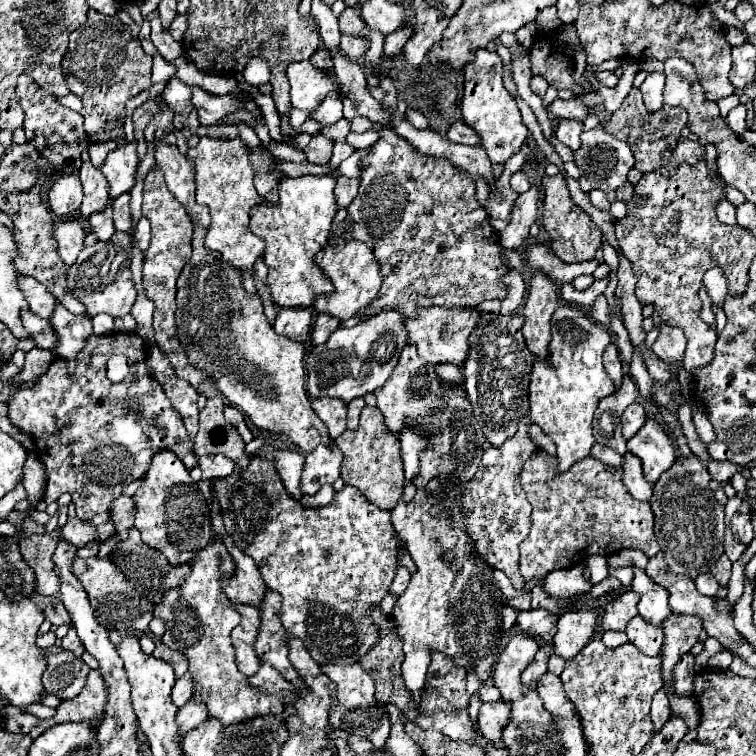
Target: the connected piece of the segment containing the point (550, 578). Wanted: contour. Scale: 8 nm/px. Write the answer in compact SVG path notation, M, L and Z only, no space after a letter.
M584 565L556 570L543 578L543 589L554 598L572 598L584 594L594 585L583 578Z

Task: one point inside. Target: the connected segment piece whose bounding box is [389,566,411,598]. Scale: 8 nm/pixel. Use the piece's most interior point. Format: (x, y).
(401, 580)

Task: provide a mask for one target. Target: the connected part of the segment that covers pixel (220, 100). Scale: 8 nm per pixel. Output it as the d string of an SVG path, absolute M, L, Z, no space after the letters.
M193 88L193 106L197 108L199 114L199 122L201 126L213 126L219 124L227 114L239 110L239 108L247 108L251 114L255 114L259 120L259 112L253 106L255 102L239 102L235 96L211 96L207 92L203 92L201 88Z

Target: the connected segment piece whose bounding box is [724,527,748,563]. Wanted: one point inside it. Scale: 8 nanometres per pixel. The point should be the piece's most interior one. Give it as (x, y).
(733, 548)

